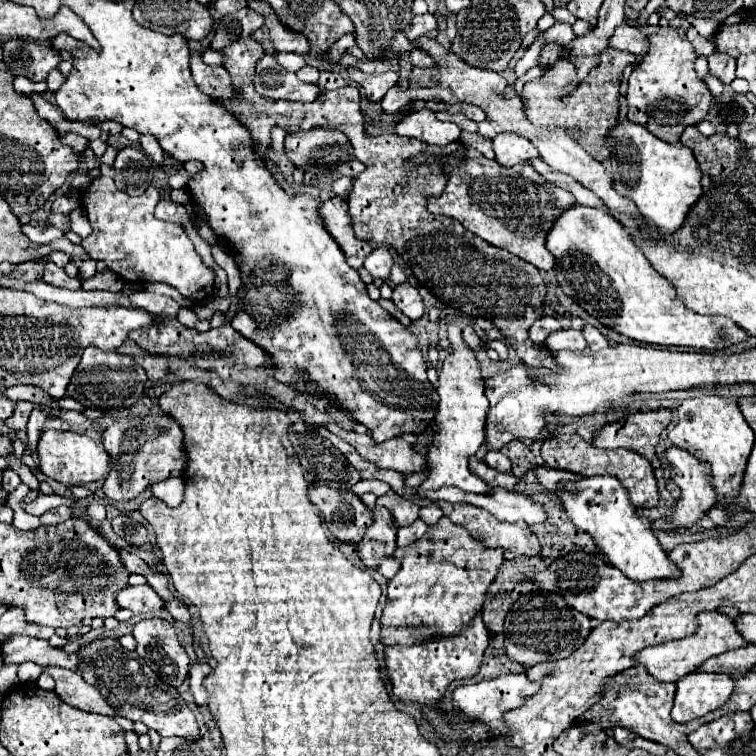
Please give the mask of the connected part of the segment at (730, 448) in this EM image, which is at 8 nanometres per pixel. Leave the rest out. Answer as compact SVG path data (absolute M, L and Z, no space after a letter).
M701 388L699 392L699 396L679 402L675 408L677 424L669 430L667 436L675 446L691 450L699 460L711 464L717 504L731 504L731 500L739 494L747 458L753 448L753 430L731 398L723 398L709 388Z

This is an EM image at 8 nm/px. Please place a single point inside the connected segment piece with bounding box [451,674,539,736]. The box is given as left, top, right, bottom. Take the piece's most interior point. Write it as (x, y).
(484, 702)

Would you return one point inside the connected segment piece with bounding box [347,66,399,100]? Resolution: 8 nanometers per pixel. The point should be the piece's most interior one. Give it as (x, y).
(374, 88)

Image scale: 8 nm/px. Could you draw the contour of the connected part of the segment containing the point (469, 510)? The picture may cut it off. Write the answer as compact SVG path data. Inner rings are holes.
M451 504L447 512L443 512L445 516L449 516L453 522L465 526L479 542L483 542L487 548L503 548L505 550L505 560L513 560L519 556L533 556L539 552L539 540L537 536L531 532L529 524L525 522L501 522L497 520L491 512L473 506L473 504Z

